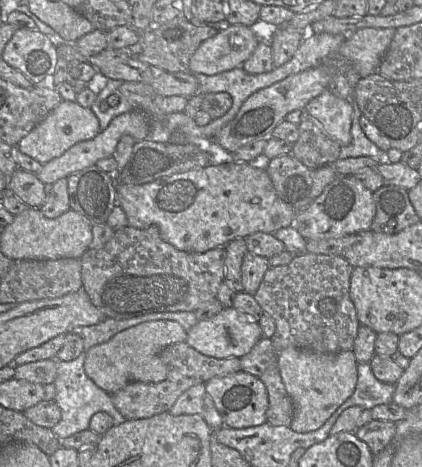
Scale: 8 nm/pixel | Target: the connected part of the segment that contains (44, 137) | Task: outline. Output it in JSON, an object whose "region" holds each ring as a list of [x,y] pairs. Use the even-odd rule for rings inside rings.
{"region":[[[63,100],[37,126],[35,126],[25,137],[23,137],[16,147],[22,153],[30,156],[39,163],[44,164],[61,156],[76,143],[94,138],[99,132],[99,120],[90,108],[82,107],[76,101]]]}

